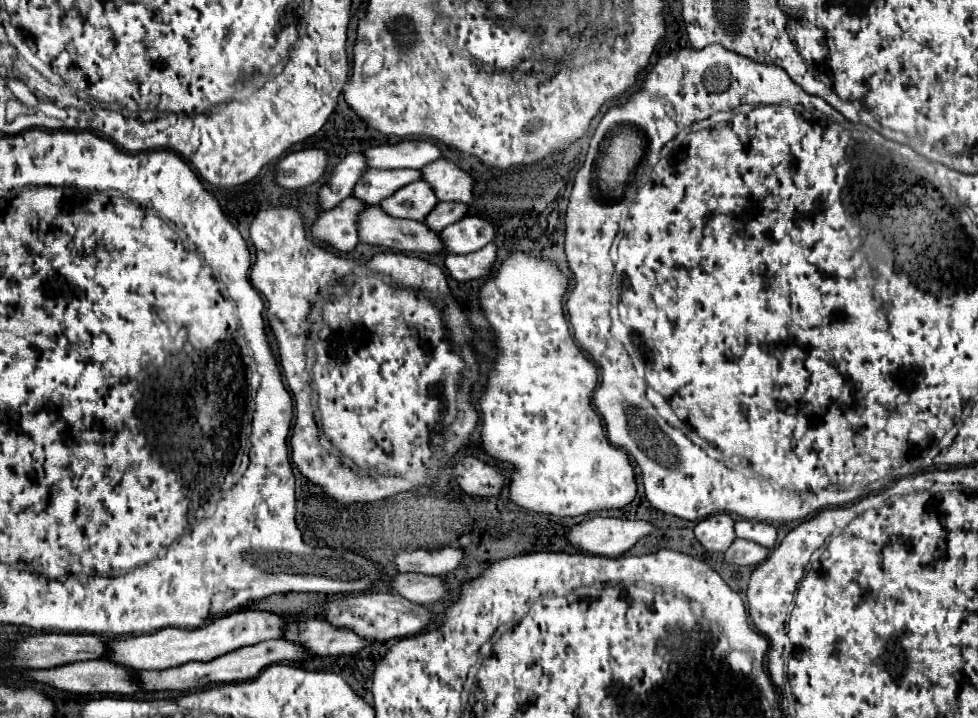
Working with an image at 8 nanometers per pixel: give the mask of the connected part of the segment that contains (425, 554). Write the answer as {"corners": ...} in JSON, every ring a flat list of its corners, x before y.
{"corners":[[440,548,440,550,414,550,414,552,400,552,396,556,396,566,400,572,422,572,422,574,436,574,446,576,454,572,462,560,466,558,464,548]]}

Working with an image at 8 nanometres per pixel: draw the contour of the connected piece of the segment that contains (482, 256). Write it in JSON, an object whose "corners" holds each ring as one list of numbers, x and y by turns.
{"corners":[[488,244,486,248,472,254,450,254,444,258,444,264,448,266,448,272,452,274,452,278,456,278,458,282,478,280,492,270,496,262,496,252,498,252,498,246]]}

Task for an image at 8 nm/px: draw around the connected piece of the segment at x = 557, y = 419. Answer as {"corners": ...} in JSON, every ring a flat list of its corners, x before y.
{"corners":[[522,252,508,256,492,282,482,286,480,306,496,332,496,346,500,352,490,372,488,388,480,400,484,414,482,446,490,456,514,464,516,472,510,480,510,498,516,504,544,514,578,516,602,508,622,508,630,504,636,496,636,482,626,452,612,446,604,436,602,418,592,406,592,392,598,382,598,372,596,366,580,352,578,344,568,332,562,310,564,292,566,278,558,272,554,262,532,258]]}

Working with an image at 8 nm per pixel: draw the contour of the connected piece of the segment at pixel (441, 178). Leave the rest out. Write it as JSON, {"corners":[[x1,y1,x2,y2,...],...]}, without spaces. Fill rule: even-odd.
{"corners":[[440,158,422,168,424,180,434,188,440,202,466,202,474,200,474,178,464,172,456,162]]}

